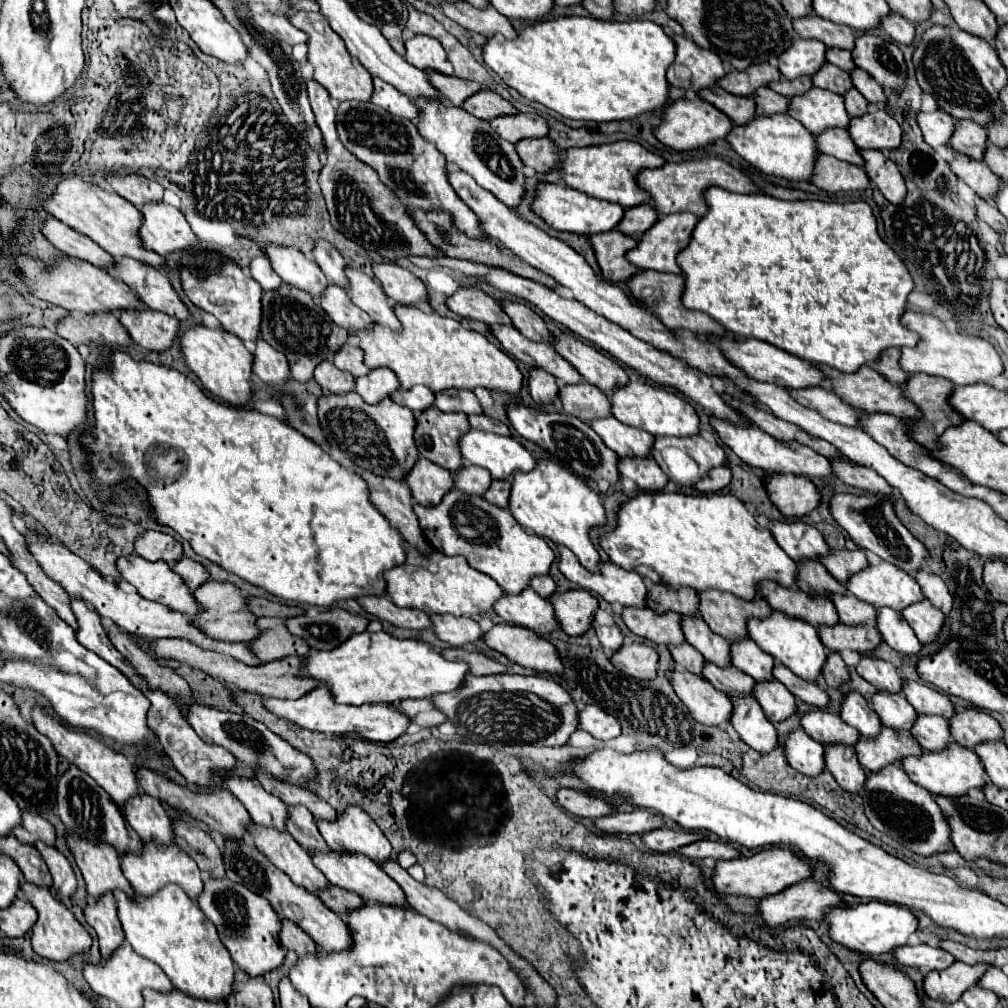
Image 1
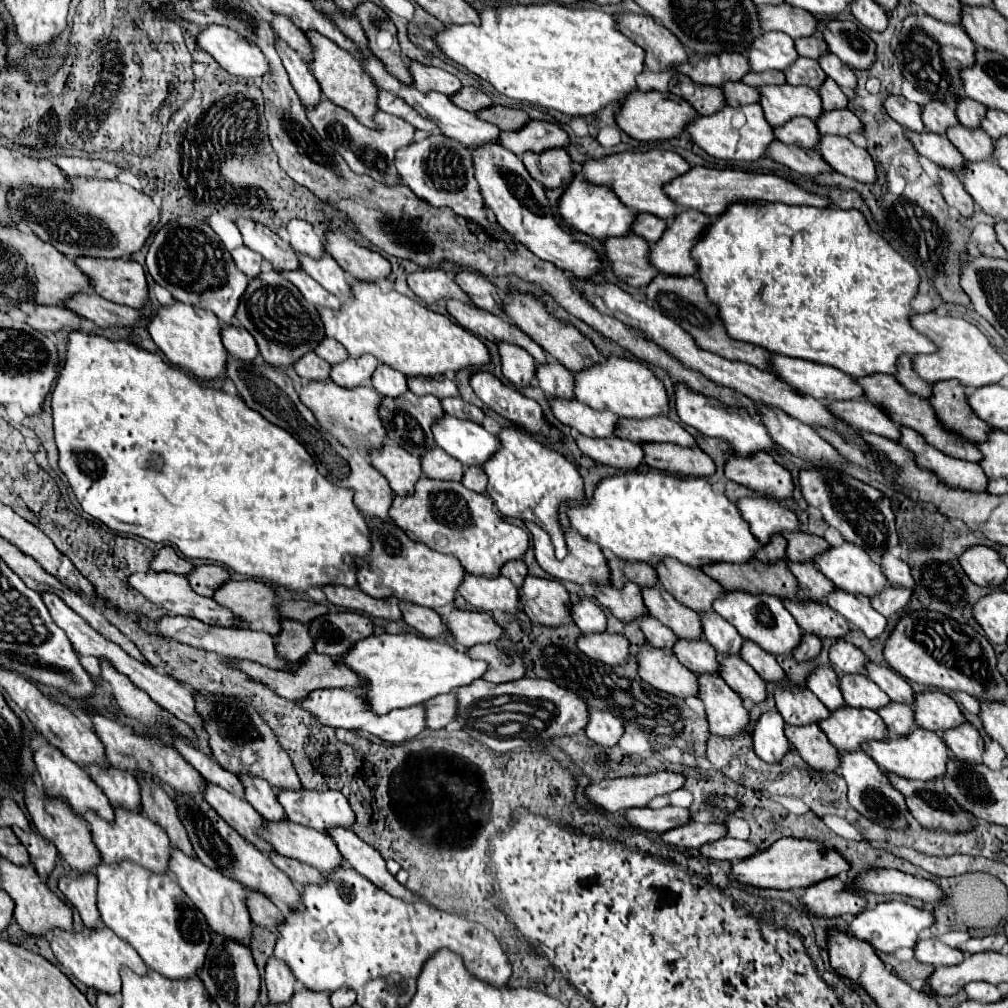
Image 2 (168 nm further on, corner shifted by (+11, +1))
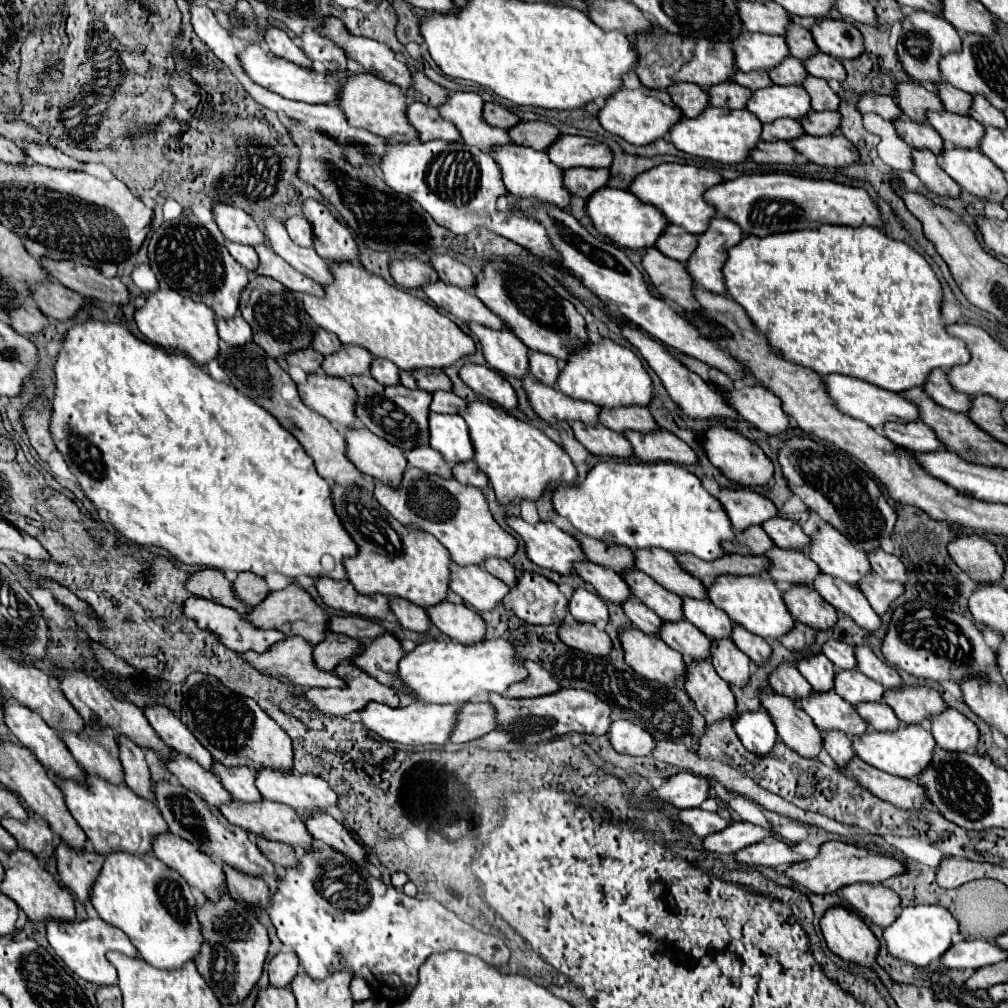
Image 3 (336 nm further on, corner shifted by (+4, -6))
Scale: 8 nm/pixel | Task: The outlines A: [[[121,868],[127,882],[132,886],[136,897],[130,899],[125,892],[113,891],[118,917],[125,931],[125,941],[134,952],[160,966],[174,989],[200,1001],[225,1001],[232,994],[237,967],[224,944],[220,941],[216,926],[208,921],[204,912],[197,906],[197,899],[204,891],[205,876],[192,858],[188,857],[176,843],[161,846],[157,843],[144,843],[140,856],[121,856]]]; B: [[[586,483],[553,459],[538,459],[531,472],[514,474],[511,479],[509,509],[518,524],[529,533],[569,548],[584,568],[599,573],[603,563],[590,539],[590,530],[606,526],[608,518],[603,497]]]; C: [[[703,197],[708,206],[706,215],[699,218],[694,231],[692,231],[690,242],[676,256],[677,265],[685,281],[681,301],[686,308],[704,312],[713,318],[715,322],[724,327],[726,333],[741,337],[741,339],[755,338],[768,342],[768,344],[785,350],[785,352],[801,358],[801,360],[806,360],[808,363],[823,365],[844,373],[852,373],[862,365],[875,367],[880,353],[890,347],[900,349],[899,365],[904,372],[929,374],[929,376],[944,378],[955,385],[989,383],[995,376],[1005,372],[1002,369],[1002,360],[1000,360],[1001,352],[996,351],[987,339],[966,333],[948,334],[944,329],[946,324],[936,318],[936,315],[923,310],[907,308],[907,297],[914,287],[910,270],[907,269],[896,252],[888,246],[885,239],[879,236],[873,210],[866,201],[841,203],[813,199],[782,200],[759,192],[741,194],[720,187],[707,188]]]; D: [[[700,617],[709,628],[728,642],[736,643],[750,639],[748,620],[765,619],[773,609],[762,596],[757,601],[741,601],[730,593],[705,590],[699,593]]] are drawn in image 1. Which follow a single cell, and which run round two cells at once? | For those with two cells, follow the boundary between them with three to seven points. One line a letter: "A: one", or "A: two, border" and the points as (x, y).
A: two, border (136, 895), (148, 897), (167, 884), (176, 884), (190, 898), (196, 901)
B: one
C: two, border (906, 307), (899, 321), (914, 332), (918, 340), (912, 346), (903, 346), (900, 349)
D: one

